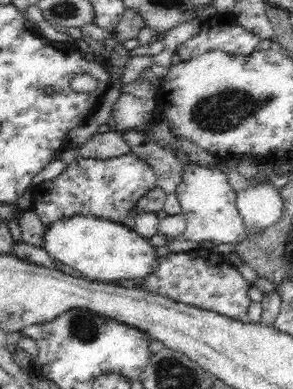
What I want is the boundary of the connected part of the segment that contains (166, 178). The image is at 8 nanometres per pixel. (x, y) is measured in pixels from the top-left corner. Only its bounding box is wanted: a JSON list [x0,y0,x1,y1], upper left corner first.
[122,130,184,195]

